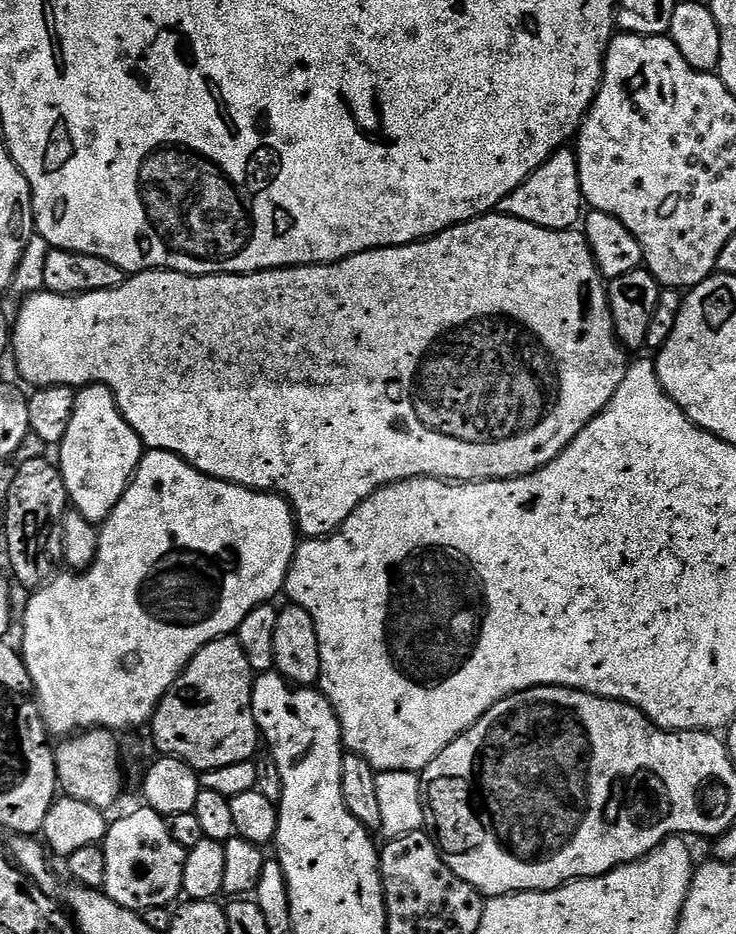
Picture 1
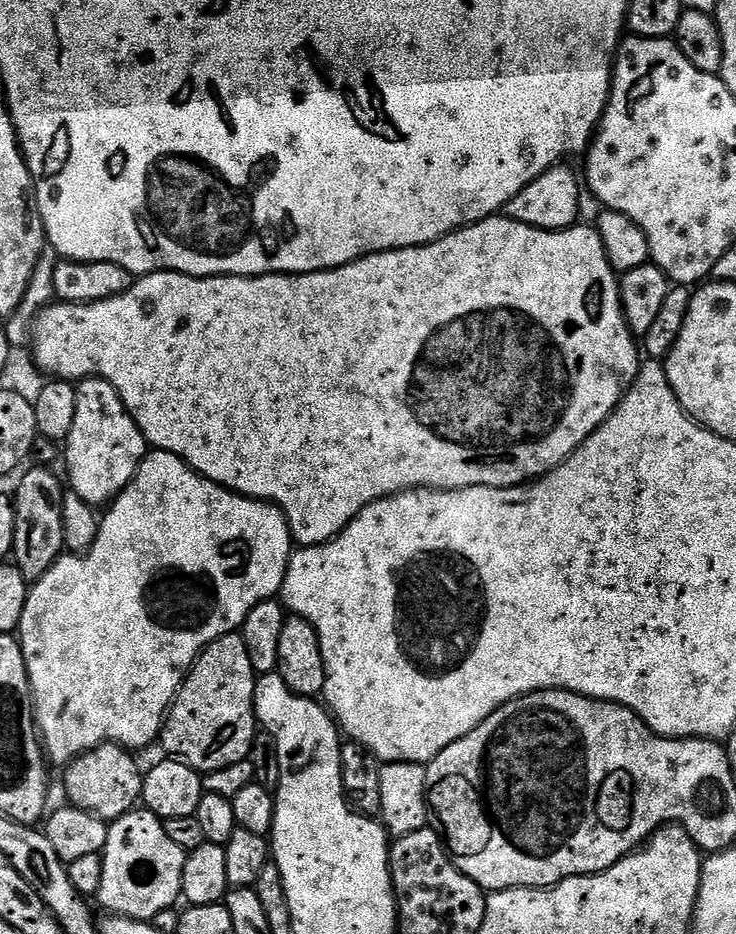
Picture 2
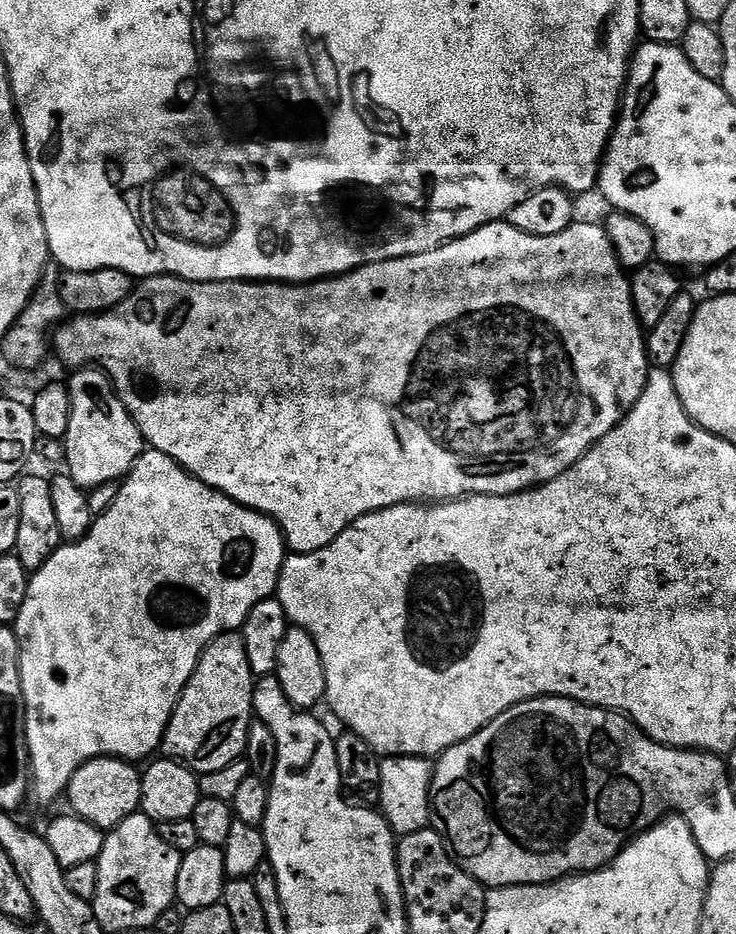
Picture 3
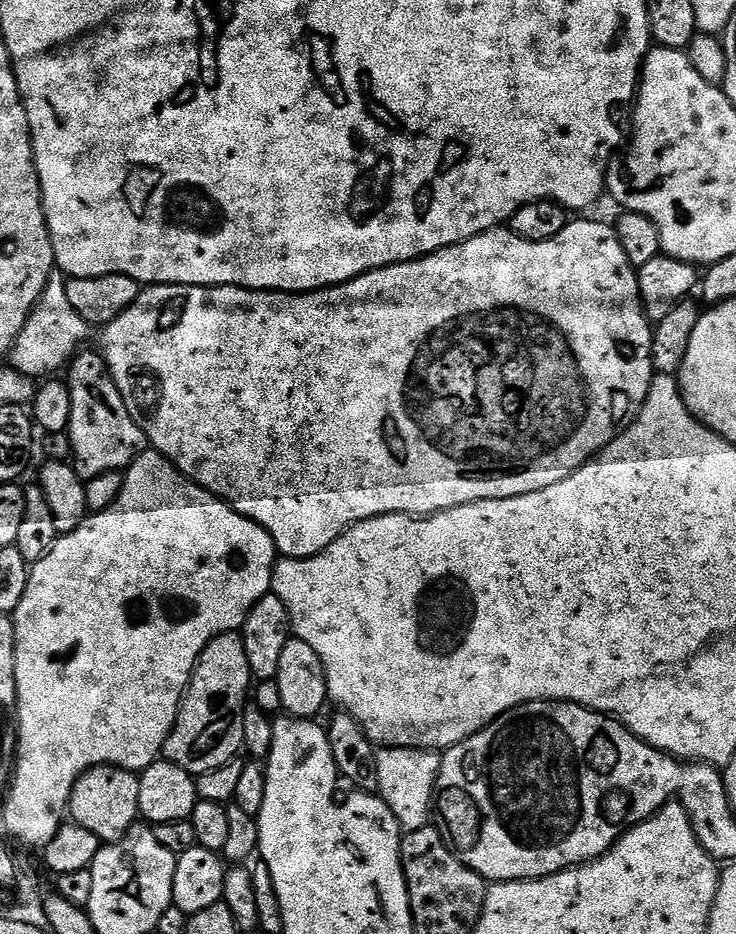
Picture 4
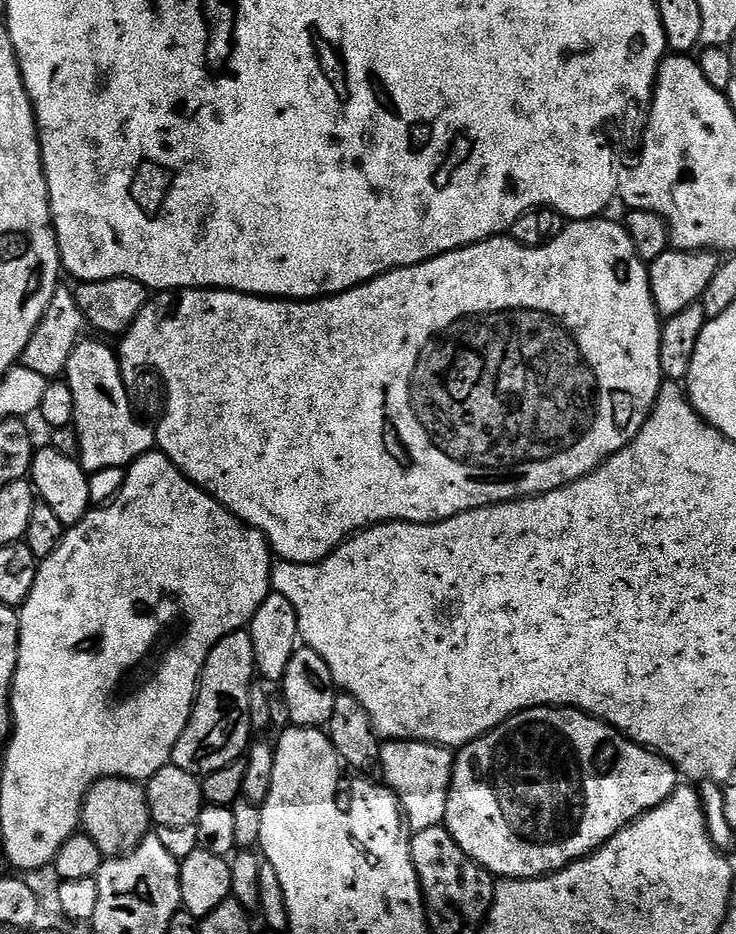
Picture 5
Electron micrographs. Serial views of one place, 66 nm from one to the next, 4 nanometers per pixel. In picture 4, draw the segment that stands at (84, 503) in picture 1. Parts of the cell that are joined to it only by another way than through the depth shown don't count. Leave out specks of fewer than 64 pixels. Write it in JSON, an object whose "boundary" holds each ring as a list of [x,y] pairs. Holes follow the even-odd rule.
{"boundary":[[[81,351],[67,369],[66,383],[70,390],[70,422],[68,436],[72,439],[71,463],[85,481],[98,474],[118,472],[140,455],[146,444],[146,432],[136,425],[137,417],[126,406],[124,395],[108,374],[108,364],[99,351]]]}

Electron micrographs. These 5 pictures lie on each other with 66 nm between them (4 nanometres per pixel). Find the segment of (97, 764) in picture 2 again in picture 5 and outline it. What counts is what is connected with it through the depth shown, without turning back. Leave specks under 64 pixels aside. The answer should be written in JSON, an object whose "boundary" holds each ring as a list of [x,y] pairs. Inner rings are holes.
{"boundary":[[[107,776],[84,796],[84,808],[80,811],[80,828],[83,835],[94,838],[94,846],[102,850],[106,858],[125,856],[137,848],[149,835],[152,815],[148,809],[148,794],[143,783],[117,776]]]}

